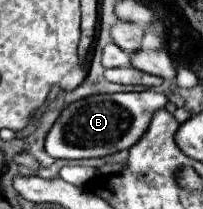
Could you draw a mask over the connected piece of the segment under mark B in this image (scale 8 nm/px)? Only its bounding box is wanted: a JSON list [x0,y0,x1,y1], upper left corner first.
[45,90,167,158]

